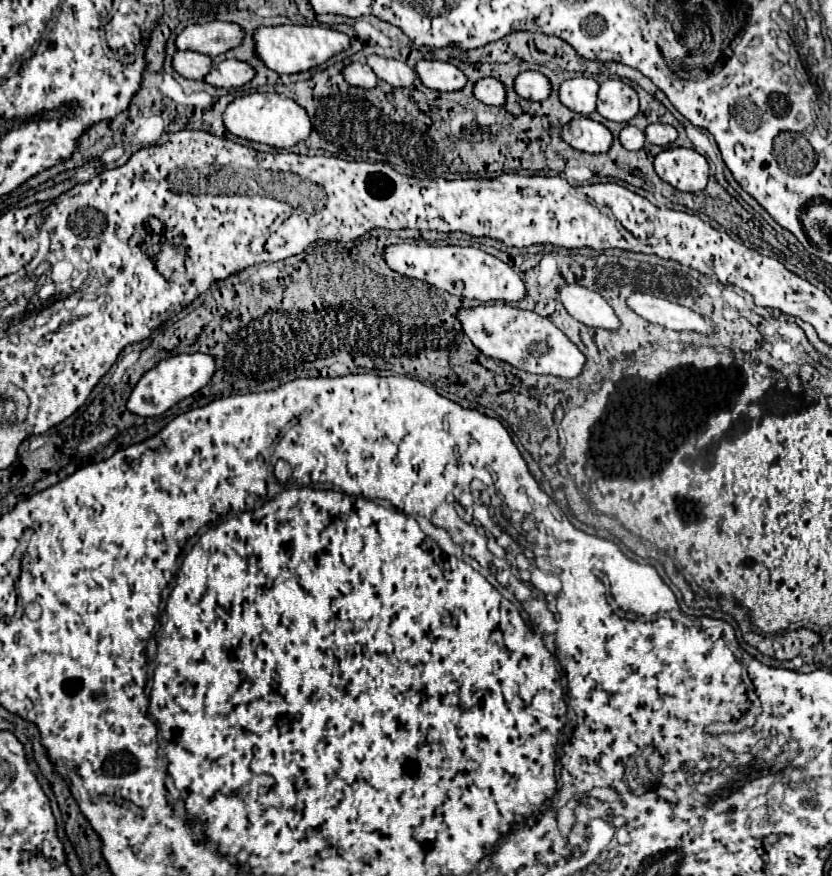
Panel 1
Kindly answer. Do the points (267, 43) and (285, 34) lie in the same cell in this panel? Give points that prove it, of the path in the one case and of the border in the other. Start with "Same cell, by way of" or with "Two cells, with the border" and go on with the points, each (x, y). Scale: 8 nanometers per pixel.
Same cell, by way of (274, 37)

